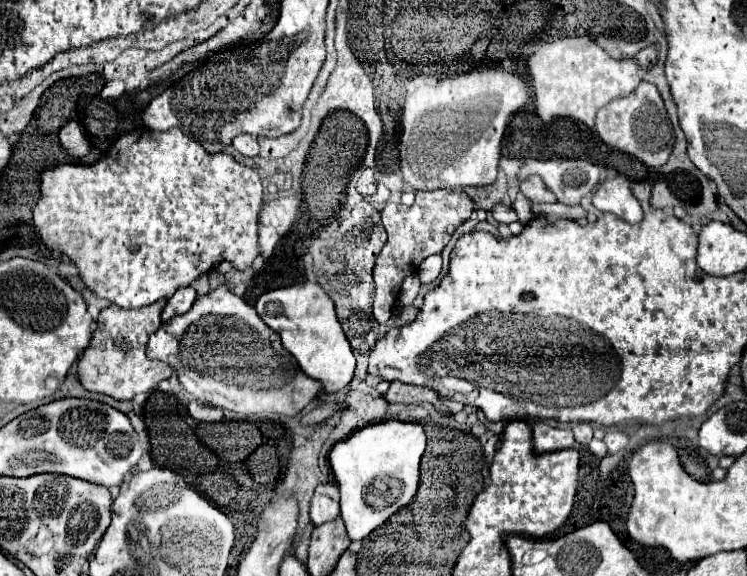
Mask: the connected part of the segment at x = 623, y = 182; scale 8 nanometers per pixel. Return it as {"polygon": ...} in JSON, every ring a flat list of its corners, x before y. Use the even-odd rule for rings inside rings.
{"polygon":[[624,175,602,181,594,195,594,207,600,211,614,213,628,223,638,223,642,219,642,207,630,191,630,183]]}

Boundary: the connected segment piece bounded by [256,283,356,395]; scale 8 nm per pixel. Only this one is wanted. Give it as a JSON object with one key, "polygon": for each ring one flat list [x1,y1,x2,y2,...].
{"polygon":[[300,283,268,291,258,297,256,311,262,321,280,335,284,349,294,355,300,369,322,383,324,393,338,393,350,383,356,361,336,319,334,303,318,283]]}

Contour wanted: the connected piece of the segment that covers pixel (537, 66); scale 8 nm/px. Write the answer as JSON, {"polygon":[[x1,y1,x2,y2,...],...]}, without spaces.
{"polygon":[[586,35,544,43,528,59,528,73,532,77,536,95,536,113,544,123,550,123,556,117,570,117,592,127,598,109,638,87,638,83,642,81,640,69,644,67,648,65,636,63,634,59,612,59]]}

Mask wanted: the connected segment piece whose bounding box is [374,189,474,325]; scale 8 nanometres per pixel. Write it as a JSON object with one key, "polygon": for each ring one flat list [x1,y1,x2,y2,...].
{"polygon":[[424,191,416,193,416,201,412,207,386,203,382,209,382,223,388,233,388,241,380,251,376,265,374,265,374,283,376,283,376,297,374,297,374,319,384,325,390,319,392,305,398,301,400,285,406,275,416,273,418,265,434,253,440,253,446,243,450,241,452,233,458,225,462,225,474,211,472,199,464,191]]}

